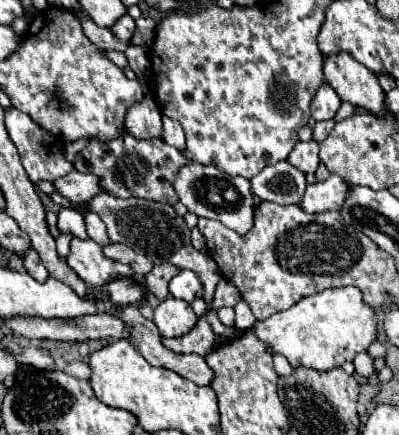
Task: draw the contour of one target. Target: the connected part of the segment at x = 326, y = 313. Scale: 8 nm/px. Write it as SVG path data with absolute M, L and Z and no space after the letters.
M357 287L325 289L301 299L287 311L257 321L253 329L261 341L271 345L275 353L285 355L293 367L303 365L315 371L329 371L345 361L353 361L355 353L369 349L377 339L377 313L365 303L363 293Z

